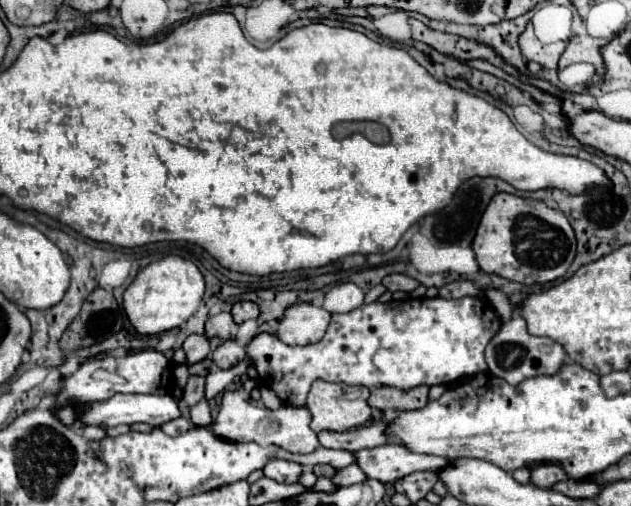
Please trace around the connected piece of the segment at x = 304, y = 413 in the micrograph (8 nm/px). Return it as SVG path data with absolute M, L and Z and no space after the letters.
M247 379L239 390L223 393L223 403L221 403L219 415L213 421L213 425L209 427L209 431L215 433L217 437L223 437L229 441L243 441L243 443L253 441L259 445L277 445L291 453L315 451L319 447L319 441L317 441L317 433L311 431L311 427L309 427L311 413L307 411L307 407L281 407L277 411L271 411L271 409L255 407L249 403L251 391L262 385L263 381L260 379Z

